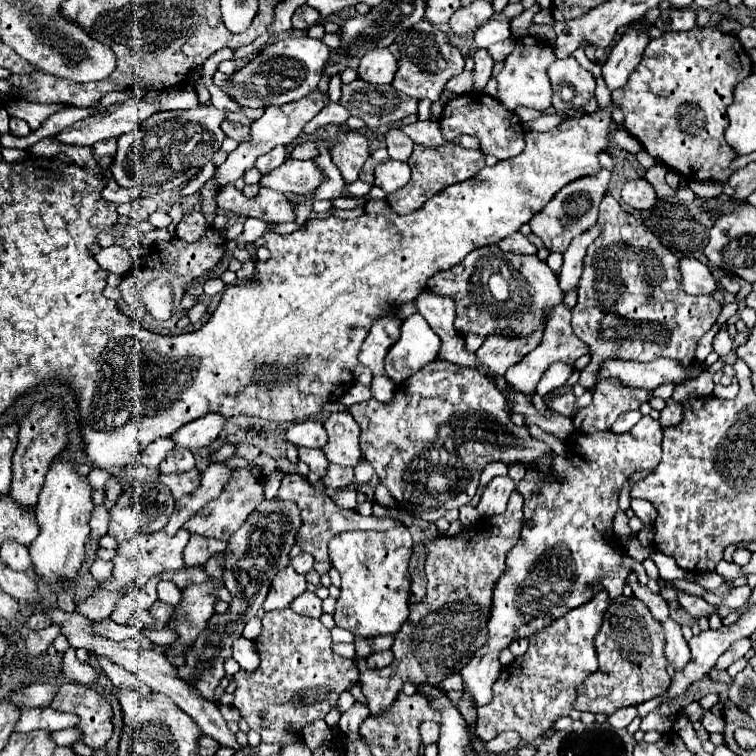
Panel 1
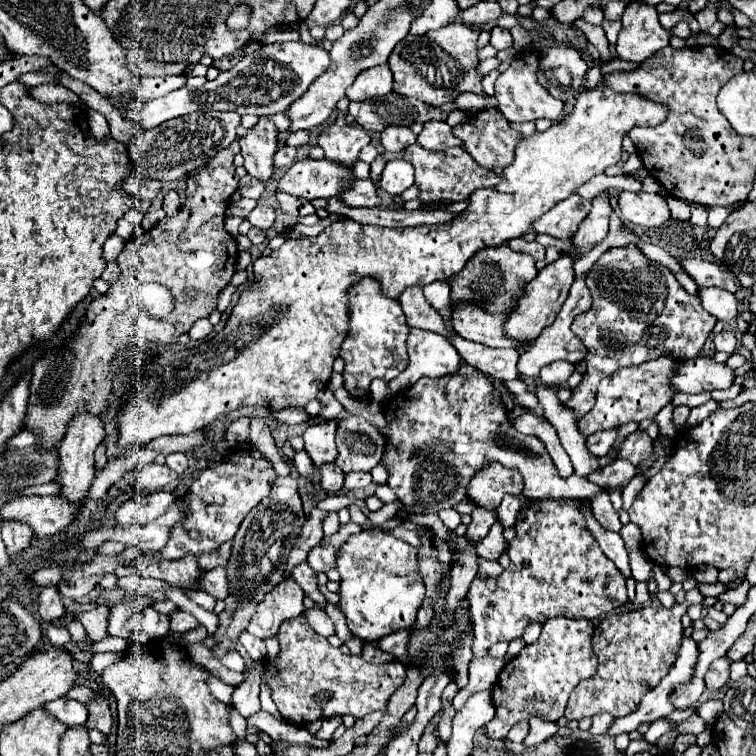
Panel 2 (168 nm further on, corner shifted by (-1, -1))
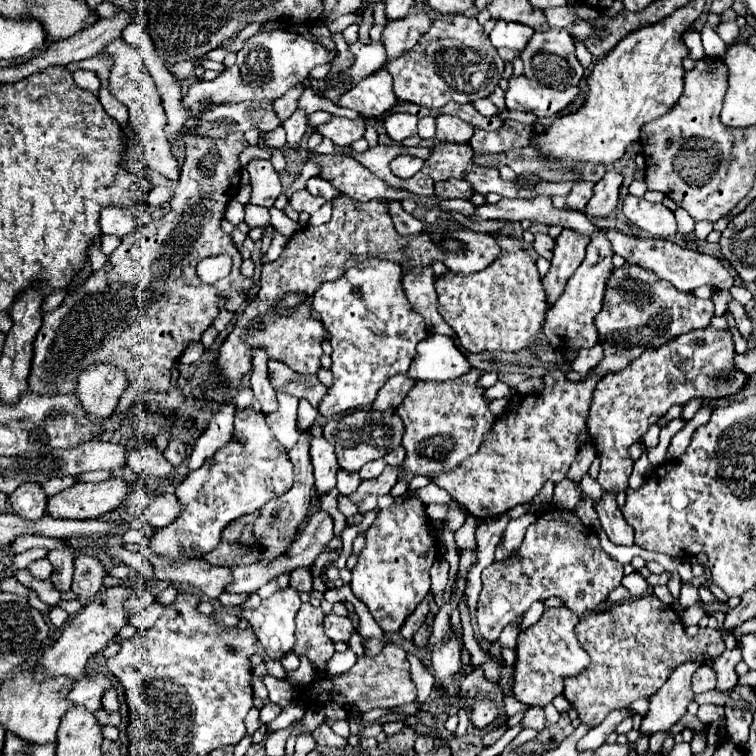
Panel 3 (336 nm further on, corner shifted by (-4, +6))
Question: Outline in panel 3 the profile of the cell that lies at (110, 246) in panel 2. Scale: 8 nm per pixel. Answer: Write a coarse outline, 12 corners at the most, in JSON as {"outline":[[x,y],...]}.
{"outline":[[104,208],[100,228],[104,234],[124,238],[140,222],[132,208]]}

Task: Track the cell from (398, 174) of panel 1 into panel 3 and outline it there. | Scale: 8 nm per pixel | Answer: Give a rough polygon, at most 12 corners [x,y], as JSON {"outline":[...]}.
{"outline":[[410,154],[396,156],[390,168],[398,178],[412,178],[424,164]]}

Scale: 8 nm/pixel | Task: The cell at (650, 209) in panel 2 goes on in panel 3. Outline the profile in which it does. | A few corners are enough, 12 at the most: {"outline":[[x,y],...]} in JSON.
{"outline":[[628,194],[622,210],[654,238],[676,234],[674,212],[662,202]]}

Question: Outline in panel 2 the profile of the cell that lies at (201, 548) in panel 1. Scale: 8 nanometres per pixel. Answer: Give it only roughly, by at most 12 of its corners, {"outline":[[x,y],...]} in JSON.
{"outline":[[227,541],[219,551],[199,555],[203,569],[225,567],[231,555],[233,541]]}

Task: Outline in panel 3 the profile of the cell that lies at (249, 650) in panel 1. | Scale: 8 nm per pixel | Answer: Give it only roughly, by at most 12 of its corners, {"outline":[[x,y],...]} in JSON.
{"outline":[[250,708],[246,716],[246,732],[254,734],[262,722],[258,708]]}

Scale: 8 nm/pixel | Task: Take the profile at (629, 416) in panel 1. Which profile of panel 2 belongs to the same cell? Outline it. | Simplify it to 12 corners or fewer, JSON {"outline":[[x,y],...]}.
{"outline":[[619,429],[587,437],[587,451],[607,455]]}

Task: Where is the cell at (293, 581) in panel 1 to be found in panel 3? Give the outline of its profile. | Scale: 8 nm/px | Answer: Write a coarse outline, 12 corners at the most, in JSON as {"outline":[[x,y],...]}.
{"outline":[[286,586],[254,610],[242,610],[280,660],[294,644],[300,594]]}

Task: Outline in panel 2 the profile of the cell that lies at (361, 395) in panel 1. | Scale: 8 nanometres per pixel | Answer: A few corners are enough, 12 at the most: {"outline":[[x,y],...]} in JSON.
{"outline":[[411,329],[407,369],[393,393],[421,377],[453,375],[457,349],[437,333]]}

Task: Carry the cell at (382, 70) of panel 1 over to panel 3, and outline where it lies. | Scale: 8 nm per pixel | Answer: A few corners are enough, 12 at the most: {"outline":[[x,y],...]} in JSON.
{"outline":[[386,68],[368,74],[338,98],[360,116],[378,116],[396,104]]}

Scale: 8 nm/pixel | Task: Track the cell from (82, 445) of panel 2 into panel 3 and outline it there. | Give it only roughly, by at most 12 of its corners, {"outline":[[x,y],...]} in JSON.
{"outline":[[116,366],[86,368],[74,394],[100,428],[126,378]]}

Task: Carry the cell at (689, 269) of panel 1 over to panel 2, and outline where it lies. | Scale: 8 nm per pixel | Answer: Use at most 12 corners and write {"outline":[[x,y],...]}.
{"outline":[[701,287],[703,309],[723,323],[739,313],[729,291]]}

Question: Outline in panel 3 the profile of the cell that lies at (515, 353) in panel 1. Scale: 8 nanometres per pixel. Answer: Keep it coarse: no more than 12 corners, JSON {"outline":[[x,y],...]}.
{"outline":[[568,228],[556,238],[542,278],[548,306],[582,264],[588,236]]}

